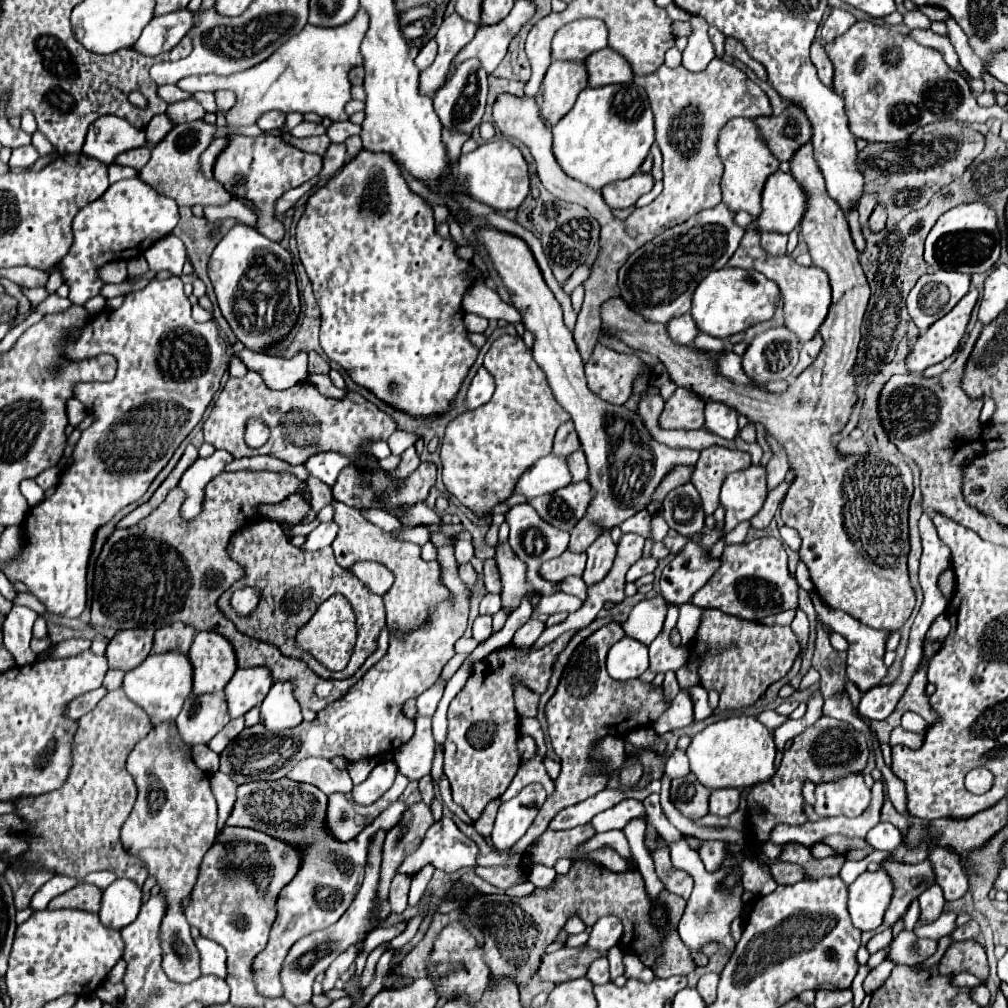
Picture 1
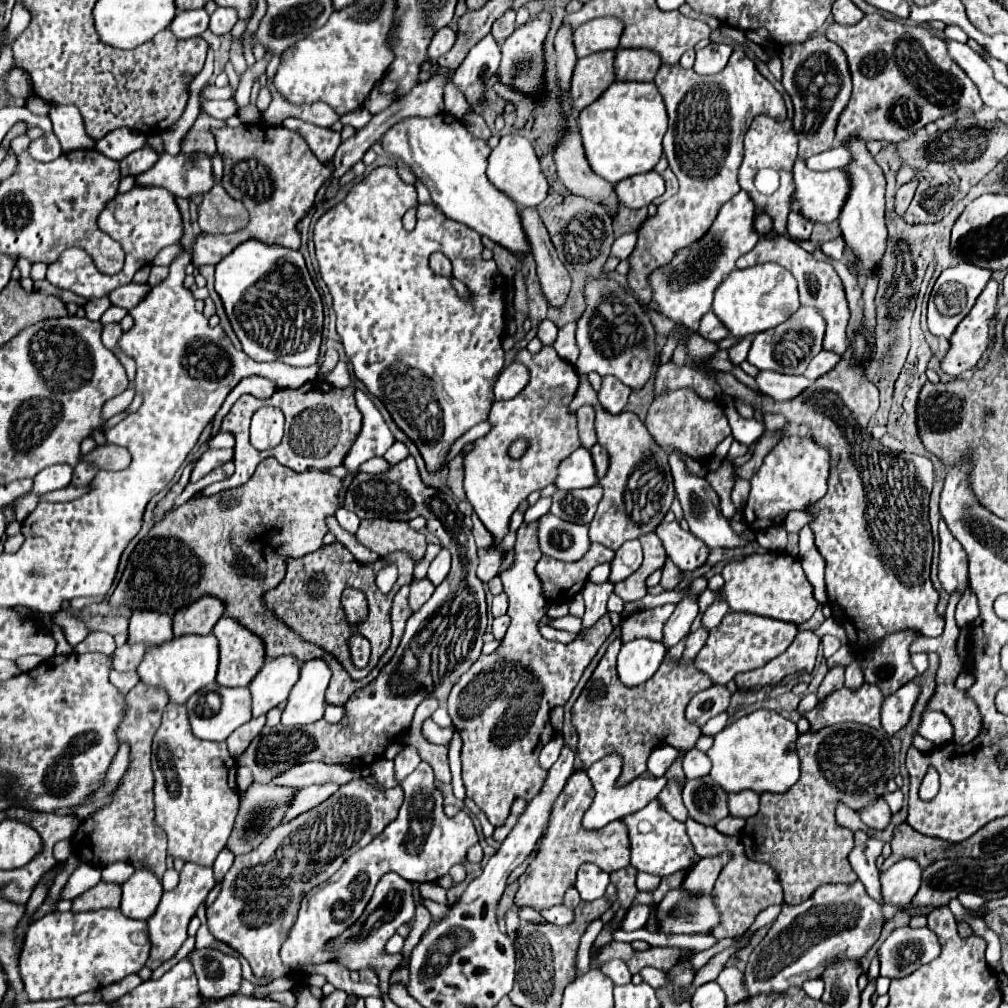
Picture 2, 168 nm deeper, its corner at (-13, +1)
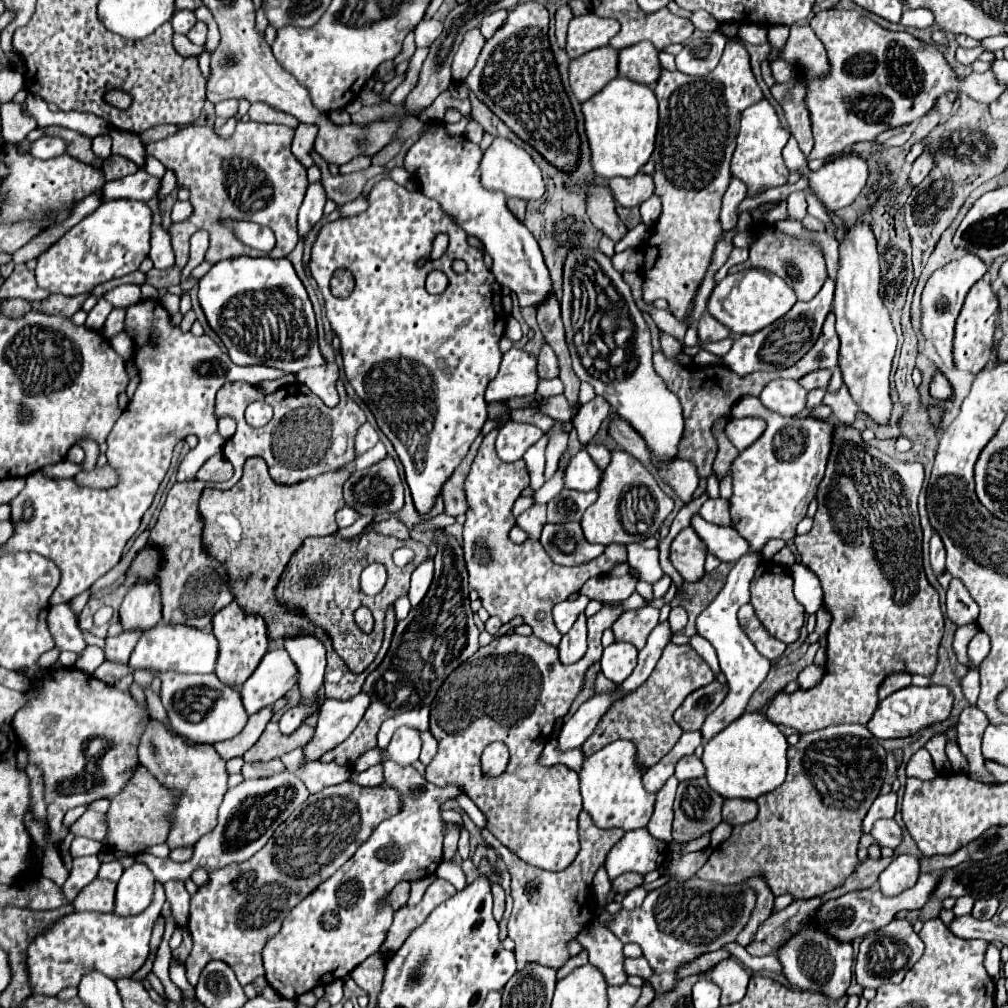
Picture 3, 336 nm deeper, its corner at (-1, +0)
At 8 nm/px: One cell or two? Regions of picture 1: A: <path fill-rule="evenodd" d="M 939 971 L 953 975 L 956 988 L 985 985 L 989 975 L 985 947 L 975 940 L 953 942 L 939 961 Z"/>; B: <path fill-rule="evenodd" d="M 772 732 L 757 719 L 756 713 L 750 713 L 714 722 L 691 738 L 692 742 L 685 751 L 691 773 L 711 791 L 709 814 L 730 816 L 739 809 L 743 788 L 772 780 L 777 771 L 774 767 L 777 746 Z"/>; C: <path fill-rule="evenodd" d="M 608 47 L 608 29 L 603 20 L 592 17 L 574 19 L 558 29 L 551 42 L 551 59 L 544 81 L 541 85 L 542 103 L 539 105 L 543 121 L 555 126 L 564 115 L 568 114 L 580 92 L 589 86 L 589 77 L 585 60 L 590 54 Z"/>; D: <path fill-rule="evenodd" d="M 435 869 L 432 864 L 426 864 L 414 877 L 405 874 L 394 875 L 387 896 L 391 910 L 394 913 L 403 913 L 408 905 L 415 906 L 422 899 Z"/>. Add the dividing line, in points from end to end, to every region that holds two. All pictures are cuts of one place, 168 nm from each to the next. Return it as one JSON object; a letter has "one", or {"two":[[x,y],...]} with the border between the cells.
{"A":{"two":[[953,975],[961,971],[969,971],[985,981]]},"B":{"two":[[740,790],[733,787],[721,787],[711,791]]},"C":{"two":[[553,61],[569,60],[584,61]]},"D":{"two":[[412,877],[407,890],[408,904]]}}

